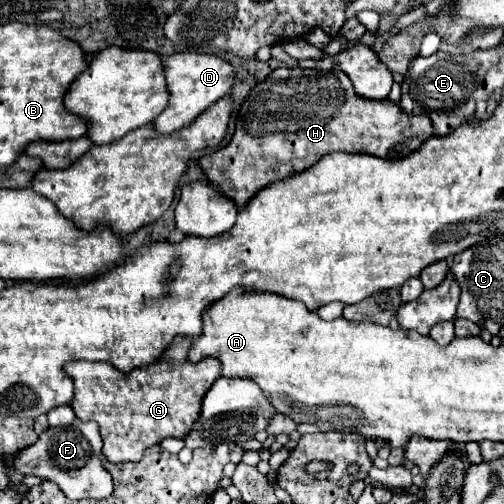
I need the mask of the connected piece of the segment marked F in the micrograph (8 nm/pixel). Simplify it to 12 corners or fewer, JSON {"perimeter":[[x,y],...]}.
{"perimeter":[[98,424],[48,428],[12,468],[70,500],[106,498]]}

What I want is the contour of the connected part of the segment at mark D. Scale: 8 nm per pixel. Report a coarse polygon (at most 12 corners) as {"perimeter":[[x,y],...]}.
{"perimeter":[[216,54],[164,60],[170,90],[154,128],[172,134],[230,94],[234,68]]}

